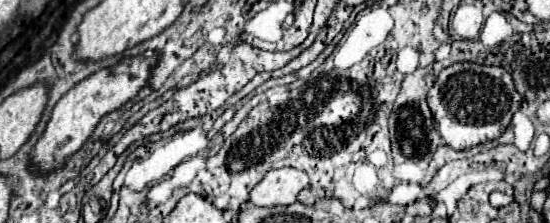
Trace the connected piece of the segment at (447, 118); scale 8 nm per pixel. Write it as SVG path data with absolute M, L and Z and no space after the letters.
M457 62L445 68L427 94L433 112L433 126L453 150L469 150L483 142L497 140L509 126L511 116L521 108L523 96L515 88L511 72L503 66Z

